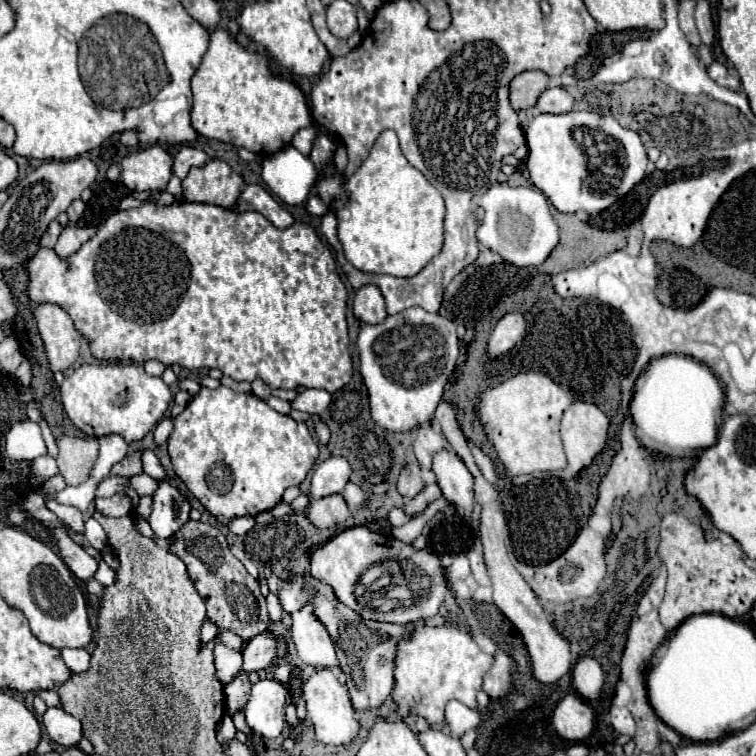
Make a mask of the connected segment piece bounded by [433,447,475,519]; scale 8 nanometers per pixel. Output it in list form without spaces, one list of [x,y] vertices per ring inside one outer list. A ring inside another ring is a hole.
[[[445,447],[439,453],[433,455],[433,473],[437,477],[437,483],[443,491],[443,495],[447,497],[447,501],[451,501],[455,507],[459,507],[463,511],[463,515],[469,519],[471,511],[473,511],[473,477],[467,471],[465,463],[461,461],[461,457]]]

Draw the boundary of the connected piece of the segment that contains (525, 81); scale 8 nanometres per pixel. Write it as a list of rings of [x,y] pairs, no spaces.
[[[523,71],[519,77],[513,77],[509,85],[509,101],[515,111],[529,109],[537,103],[539,95],[547,89],[549,77],[543,71]]]

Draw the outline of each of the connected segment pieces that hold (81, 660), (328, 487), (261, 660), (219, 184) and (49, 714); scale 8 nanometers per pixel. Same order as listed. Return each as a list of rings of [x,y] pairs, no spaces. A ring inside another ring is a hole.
[[[61,649],[61,655],[67,663],[67,667],[73,671],[73,673],[83,673],[91,667],[91,655],[85,651],[85,649]]]
[[[329,457],[313,469],[311,477],[311,495],[325,497],[333,493],[341,493],[349,481],[351,465],[345,457]]]
[[[259,633],[259,637],[253,637],[247,647],[243,649],[243,671],[259,671],[273,663],[277,649],[275,649],[275,633]]]
[[[211,159],[203,167],[193,167],[183,179],[183,197],[189,203],[209,203],[229,209],[241,195],[243,177],[223,159]]]
[[[51,707],[45,711],[43,725],[47,729],[47,735],[63,747],[77,747],[77,743],[83,737],[81,721],[59,707]]]

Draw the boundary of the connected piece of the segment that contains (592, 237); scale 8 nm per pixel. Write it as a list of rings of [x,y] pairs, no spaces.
[[[559,213],[557,223],[559,223],[559,229],[561,229],[561,239],[559,239],[559,245],[553,249],[553,253],[551,253],[539,267],[537,267],[541,273],[553,275],[553,273],[561,273],[563,269],[587,267],[587,265],[591,265],[593,261],[597,261],[599,257],[605,257],[605,255],[609,255],[611,251],[623,249],[625,243],[627,243],[623,235],[613,235],[613,233],[595,229],[595,227],[591,227],[589,223],[579,221],[577,215]]]

